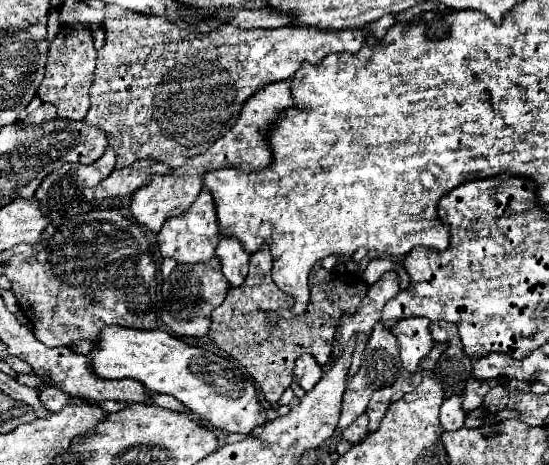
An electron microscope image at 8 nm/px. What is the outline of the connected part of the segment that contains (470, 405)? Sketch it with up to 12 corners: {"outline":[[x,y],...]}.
{"outline":[[485,380],[463,392],[463,410],[483,406],[485,394],[497,380]]}

